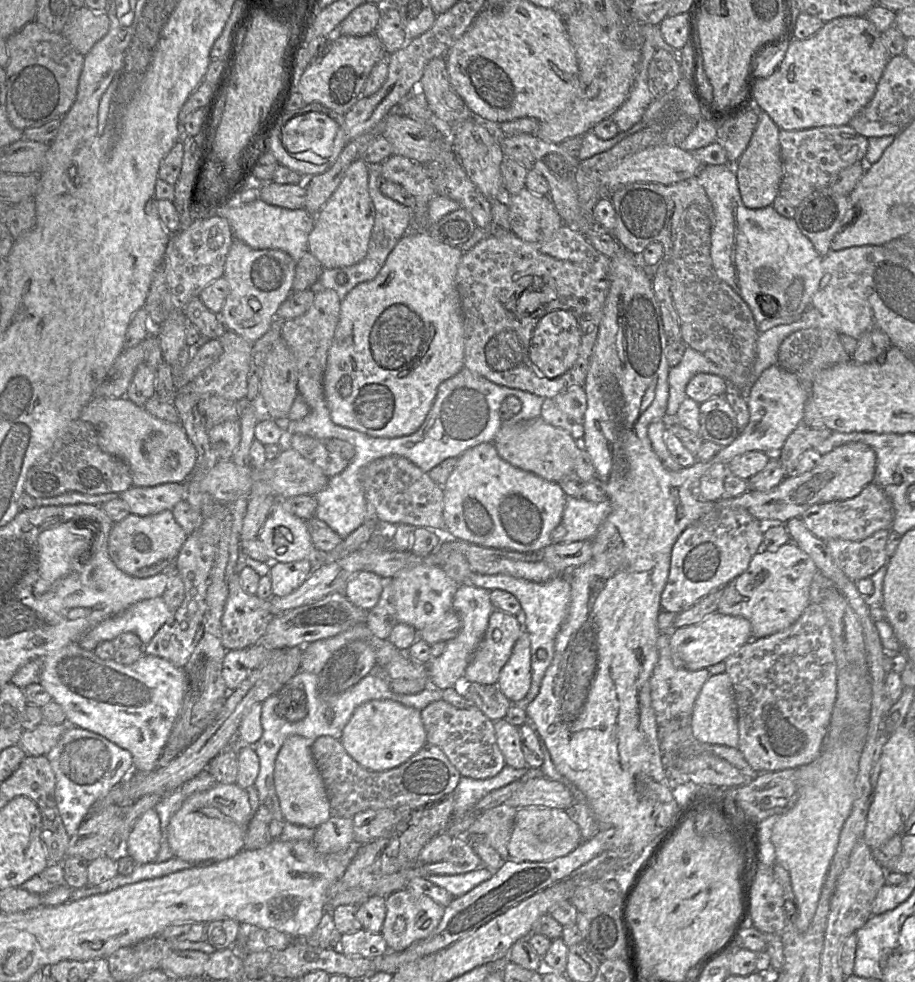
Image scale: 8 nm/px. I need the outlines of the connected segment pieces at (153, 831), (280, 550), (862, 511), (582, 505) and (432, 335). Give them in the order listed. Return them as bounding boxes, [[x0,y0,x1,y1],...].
[[124,808,161,864],[258,499,322,563],[801,482,894,541],[561,496,611,543],[323,231,464,438]]

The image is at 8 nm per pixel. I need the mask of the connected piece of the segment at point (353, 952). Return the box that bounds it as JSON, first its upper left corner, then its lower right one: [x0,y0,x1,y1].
[337,928,388,959]

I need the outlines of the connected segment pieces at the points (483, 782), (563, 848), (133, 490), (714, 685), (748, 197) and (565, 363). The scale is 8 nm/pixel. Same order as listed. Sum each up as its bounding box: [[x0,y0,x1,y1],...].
[[444,764,528,836],[507,807,582,862],[120,483,185,516],[691,675,739,747],[734,109,783,209],[530,310,581,378]]

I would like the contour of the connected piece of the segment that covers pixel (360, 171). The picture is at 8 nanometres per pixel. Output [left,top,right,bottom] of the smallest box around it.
[308,158,375,268]

